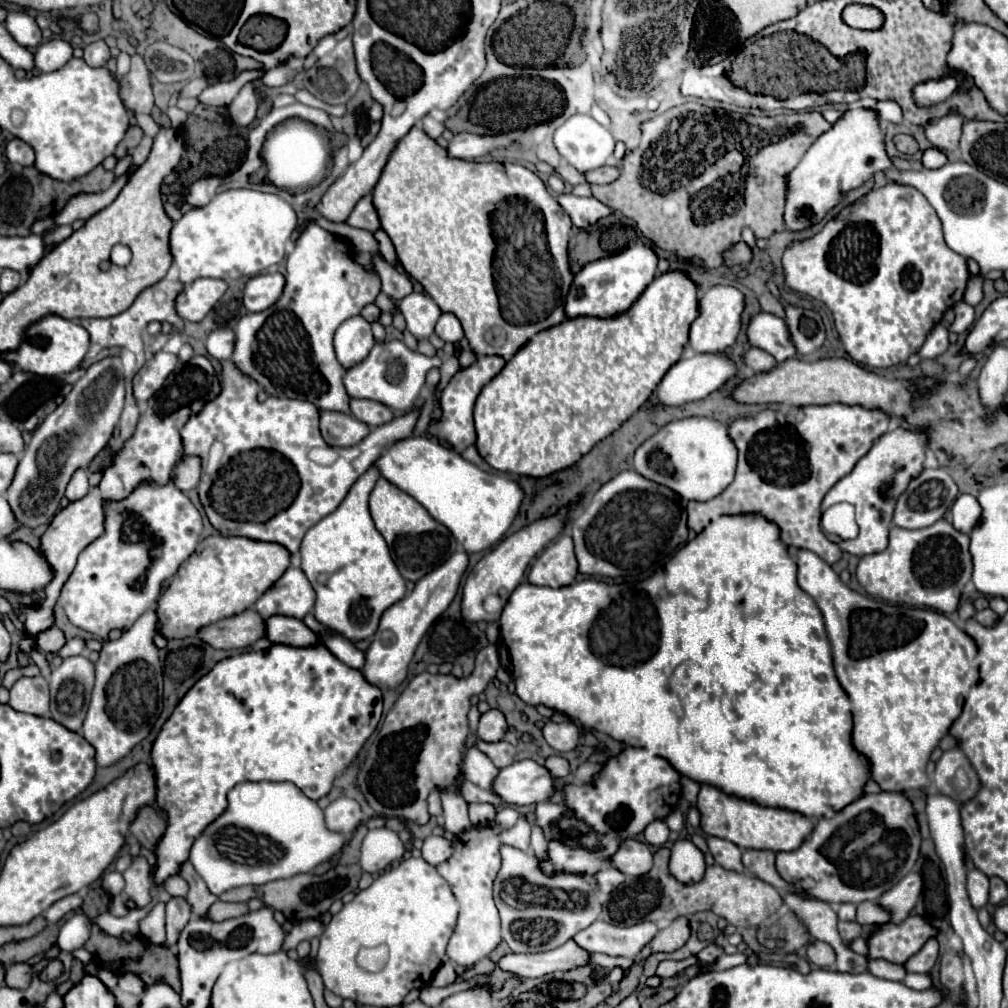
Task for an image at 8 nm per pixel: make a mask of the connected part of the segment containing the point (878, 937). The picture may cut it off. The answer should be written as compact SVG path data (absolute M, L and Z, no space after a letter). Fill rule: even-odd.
M909 916L901 924L883 924L869 938L869 958L883 958L895 964L905 964L909 956L935 936L935 928L923 916Z

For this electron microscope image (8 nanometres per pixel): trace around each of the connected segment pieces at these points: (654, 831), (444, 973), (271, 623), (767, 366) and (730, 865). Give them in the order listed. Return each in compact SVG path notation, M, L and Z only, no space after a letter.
M653 820L653 824L649 824L645 828L645 840L647 844L653 844L653 846L663 846L669 838L669 828L663 820Z
M445 962L445 964L441 964L441 968L435 972L435 976L433 976L433 986L439 986L439 988L443 988L443 986L449 986L449 984L453 984L457 980L457 972L453 970L453 966L449 964L449 962Z
M289 616L265 618L265 636L273 644L289 644L289 646L313 646L319 642L315 632L311 632L301 620Z
M751 348L745 354L745 364L749 368L753 368L757 374L763 374L763 372L771 372L777 366L777 360L769 352L765 352L761 348Z
M707 836L707 846L719 866L723 866L727 870L737 870L737 872L745 870L743 862L741 862L741 850L733 842L721 840L715 836Z

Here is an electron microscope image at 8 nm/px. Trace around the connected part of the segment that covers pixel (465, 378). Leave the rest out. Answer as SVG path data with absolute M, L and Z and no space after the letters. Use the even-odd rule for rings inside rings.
M477 356L475 362L467 368L461 368L441 392L441 416L439 420L431 420L427 432L437 440L447 440L455 452L463 452L467 446L475 444L475 424L473 424L473 406L481 392L481 388L501 372L505 360L501 356Z

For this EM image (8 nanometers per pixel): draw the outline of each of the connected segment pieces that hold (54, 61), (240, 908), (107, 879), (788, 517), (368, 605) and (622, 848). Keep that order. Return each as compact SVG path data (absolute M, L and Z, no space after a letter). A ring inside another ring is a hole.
M53 38L41 44L35 52L35 68L41 72L53 72L65 66L73 58L73 46L67 40Z
M217 900L215 904L211 904L205 918L213 920L213 922L221 922L227 918L243 916L245 912L247 912L247 904L243 904L243 902L221 902L221 900Z
M105 872L105 874L103 874L103 882L101 882L101 886L103 886L109 894L113 894L113 896L121 894L123 888L125 888L123 874L121 874L121 872Z
M845 404L791 408L789 414L763 410L753 418L739 418L731 422L727 432L739 450L737 476L713 500L687 504L689 528L699 534L717 516L759 514L779 526L779 538L785 546L811 550L819 554L827 564L835 564L843 556L843 550L831 540L827 540L827 536L821 530L821 500L841 478L845 478L855 468L857 460L861 460L861 456L869 452L873 442L887 432L887 424L889 416L881 410L865 410L861 406L845 406Z
M371 466L351 486L341 506L311 526L301 542L301 570L317 594L313 614L321 624L339 632L349 642L371 638L379 626L381 614L407 592L389 546L369 514L369 494L377 480L379 470Z
M629 838L629 840L621 840L617 852L609 856L609 860L623 874L643 876L645 872L651 870L653 854L647 848L647 844L639 842L637 838Z

